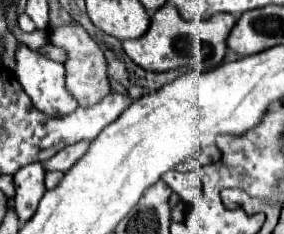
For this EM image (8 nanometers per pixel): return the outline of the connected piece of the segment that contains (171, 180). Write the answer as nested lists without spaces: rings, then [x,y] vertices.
[[[171,170],[161,178],[173,192],[181,196],[181,200],[191,200],[203,192],[203,184],[197,172],[177,172]]]

